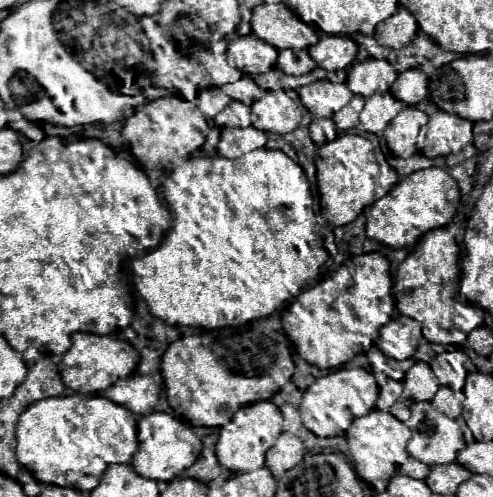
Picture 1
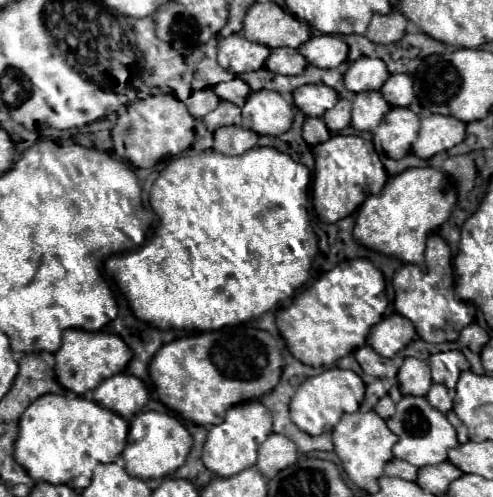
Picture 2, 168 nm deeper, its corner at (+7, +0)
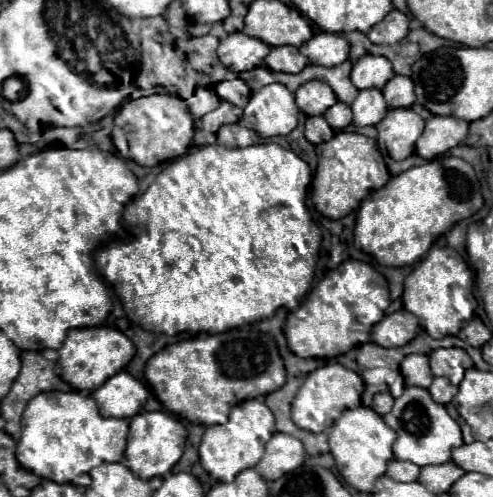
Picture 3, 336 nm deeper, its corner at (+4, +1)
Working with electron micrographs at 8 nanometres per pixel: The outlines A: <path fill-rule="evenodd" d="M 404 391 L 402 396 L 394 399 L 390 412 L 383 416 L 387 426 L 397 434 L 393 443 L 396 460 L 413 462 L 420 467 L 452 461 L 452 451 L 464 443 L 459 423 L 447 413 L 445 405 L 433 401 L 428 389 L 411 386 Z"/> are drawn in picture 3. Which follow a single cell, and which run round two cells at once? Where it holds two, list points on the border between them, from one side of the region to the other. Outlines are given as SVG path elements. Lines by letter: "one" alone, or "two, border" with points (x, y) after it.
A: one

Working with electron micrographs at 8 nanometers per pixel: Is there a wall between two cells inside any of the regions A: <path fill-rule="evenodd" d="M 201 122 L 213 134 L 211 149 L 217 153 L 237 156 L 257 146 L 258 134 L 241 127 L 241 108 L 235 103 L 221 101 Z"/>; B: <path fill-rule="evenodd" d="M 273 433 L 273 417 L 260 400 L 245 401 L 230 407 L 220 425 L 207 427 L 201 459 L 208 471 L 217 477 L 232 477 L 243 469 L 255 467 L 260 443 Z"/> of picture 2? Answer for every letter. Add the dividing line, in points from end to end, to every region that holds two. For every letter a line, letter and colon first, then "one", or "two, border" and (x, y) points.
A: two, border (240, 126), (219, 126), (212, 133)
B: one

